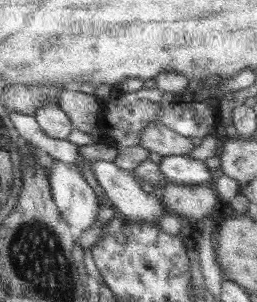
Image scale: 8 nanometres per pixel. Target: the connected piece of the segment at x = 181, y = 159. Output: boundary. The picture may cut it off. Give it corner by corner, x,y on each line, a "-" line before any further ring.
188,154
163,157
158,167
167,183
207,184
212,178
205,161
195,160

